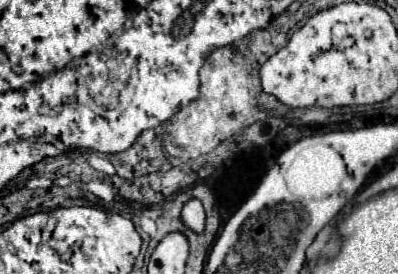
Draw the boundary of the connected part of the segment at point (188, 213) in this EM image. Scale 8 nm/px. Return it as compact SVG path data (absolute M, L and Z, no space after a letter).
M192 198L184 204L182 212L180 212L180 220L184 222L186 228L190 228L196 234L202 234L206 228L206 214L204 214L204 206L200 200Z

